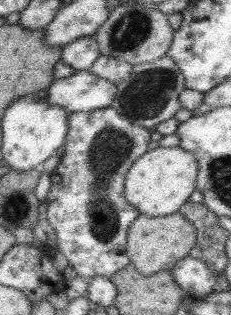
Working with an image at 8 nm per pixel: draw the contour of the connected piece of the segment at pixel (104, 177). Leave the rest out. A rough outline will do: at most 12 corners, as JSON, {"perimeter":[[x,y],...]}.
{"perimeter":[[112,105],[69,118],[47,221],[78,275],[132,261],[125,195],[152,130]]}

